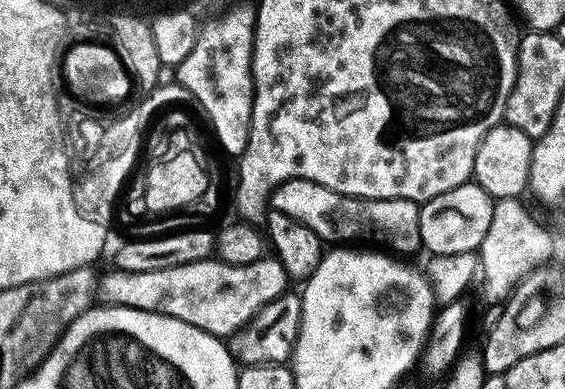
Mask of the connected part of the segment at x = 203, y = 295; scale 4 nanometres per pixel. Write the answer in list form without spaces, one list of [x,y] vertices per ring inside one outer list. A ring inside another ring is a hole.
[[[211,257],[172,269],[132,273],[117,269],[103,276],[100,299],[111,307],[131,307],[154,311],[199,327],[210,335],[229,337],[237,334],[266,305],[287,294],[288,276],[277,258],[263,257],[248,265],[232,265]]]

